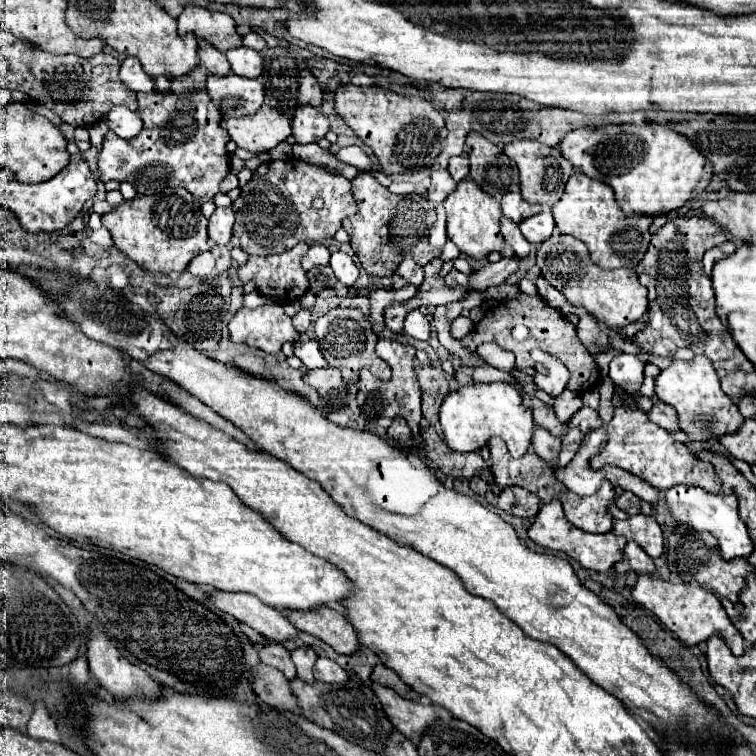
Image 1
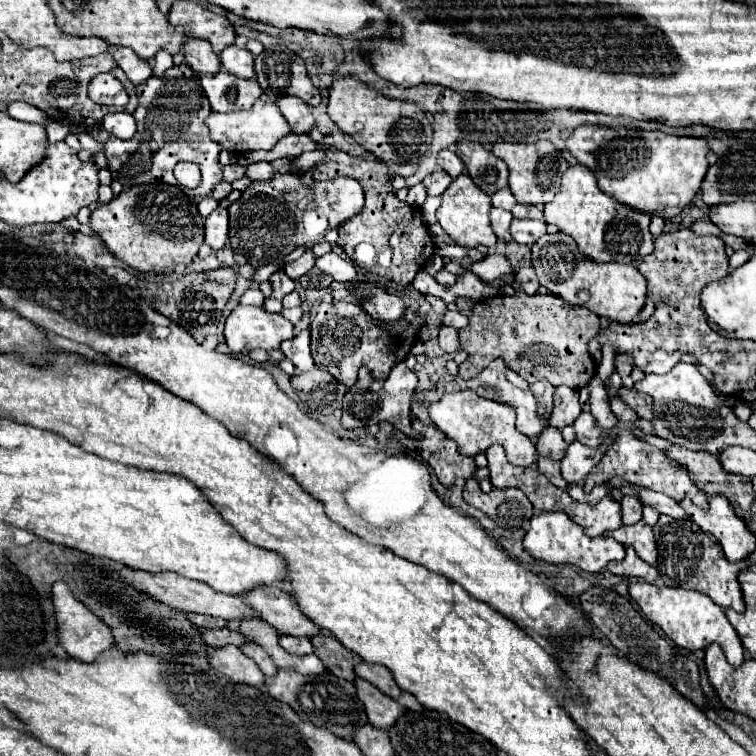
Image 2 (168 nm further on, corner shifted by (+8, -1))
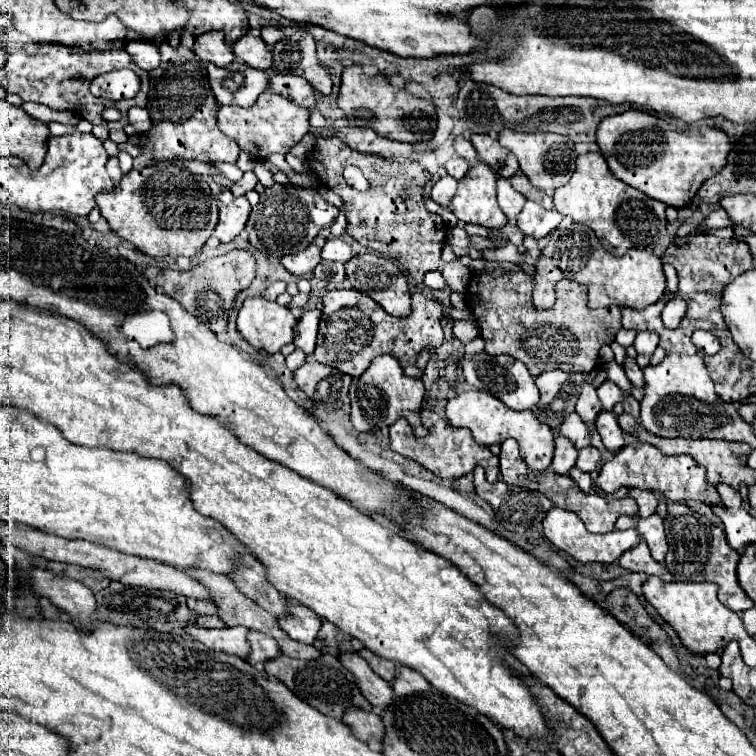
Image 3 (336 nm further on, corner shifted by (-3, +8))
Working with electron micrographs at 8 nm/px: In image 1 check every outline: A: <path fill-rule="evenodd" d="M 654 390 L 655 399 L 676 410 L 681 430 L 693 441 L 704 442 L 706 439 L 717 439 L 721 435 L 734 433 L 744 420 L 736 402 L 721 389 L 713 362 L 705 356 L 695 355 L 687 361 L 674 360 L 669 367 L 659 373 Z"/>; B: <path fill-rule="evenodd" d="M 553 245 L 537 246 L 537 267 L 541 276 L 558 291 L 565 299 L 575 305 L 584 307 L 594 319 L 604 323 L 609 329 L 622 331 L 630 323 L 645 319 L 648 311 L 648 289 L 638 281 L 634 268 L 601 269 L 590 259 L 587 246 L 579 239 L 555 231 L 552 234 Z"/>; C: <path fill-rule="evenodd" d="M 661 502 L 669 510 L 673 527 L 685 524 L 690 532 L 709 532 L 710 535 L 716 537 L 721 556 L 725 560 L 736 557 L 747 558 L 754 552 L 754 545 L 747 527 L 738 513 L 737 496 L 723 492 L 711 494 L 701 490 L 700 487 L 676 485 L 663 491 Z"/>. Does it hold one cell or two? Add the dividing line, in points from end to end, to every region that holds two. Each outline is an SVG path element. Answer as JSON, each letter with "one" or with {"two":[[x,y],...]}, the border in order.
{"A":"one","B":"one","C":"one"}

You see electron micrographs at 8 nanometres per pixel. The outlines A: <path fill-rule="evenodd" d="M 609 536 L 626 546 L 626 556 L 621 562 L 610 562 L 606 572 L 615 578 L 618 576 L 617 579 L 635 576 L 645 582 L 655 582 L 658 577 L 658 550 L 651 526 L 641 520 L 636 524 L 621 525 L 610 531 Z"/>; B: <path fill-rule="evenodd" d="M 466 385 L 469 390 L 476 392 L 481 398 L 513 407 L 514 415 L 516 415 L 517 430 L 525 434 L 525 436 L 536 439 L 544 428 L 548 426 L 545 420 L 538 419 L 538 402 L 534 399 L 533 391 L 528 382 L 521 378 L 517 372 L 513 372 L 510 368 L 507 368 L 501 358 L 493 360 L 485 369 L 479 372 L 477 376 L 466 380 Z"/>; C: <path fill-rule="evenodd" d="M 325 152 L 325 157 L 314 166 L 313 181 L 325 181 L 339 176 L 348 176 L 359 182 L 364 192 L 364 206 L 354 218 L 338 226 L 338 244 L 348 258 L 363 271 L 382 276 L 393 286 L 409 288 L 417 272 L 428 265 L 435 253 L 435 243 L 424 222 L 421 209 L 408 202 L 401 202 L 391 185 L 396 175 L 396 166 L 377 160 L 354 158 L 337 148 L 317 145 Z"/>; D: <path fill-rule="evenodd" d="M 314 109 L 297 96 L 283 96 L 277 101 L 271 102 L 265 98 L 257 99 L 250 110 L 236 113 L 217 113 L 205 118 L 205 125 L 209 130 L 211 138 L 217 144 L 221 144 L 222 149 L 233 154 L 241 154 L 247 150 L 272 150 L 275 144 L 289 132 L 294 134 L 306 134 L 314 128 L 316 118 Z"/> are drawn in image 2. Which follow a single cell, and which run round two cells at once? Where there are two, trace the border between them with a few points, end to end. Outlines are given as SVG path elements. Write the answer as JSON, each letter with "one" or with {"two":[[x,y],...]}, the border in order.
{"A":{"two":[[626,547],[630,546],[645,562],[655,565]]},"B":"one","C":"one","D":{"two":[[275,103],[283,117],[292,131]]}}

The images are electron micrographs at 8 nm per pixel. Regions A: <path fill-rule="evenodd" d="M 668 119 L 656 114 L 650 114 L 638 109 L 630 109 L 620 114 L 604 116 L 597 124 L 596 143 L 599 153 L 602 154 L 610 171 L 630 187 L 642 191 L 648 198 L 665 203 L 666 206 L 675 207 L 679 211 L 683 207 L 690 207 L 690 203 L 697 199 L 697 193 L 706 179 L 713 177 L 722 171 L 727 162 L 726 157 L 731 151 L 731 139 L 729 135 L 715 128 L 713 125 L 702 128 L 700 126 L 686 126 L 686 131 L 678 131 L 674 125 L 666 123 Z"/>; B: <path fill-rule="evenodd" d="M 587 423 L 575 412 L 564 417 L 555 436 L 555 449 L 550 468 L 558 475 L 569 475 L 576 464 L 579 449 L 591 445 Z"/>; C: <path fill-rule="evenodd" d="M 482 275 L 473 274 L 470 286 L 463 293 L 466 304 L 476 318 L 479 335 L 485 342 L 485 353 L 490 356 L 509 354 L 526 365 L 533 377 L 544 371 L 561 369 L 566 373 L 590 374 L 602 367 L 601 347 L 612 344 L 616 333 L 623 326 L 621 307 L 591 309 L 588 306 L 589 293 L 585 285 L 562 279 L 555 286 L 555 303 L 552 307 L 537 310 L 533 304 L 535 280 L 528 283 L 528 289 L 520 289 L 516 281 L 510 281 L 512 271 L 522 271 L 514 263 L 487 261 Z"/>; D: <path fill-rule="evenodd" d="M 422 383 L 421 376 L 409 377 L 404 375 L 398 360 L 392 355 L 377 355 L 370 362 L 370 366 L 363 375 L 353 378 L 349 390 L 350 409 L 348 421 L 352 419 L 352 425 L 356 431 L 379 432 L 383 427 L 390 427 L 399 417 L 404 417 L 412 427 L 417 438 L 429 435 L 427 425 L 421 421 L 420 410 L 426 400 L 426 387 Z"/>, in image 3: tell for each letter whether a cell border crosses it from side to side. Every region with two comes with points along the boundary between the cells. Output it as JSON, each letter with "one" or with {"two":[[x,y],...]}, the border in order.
{"A":"one","B":{"two":[[556,435],[564,436],[577,450]]},"C":"one","D":"one"}

